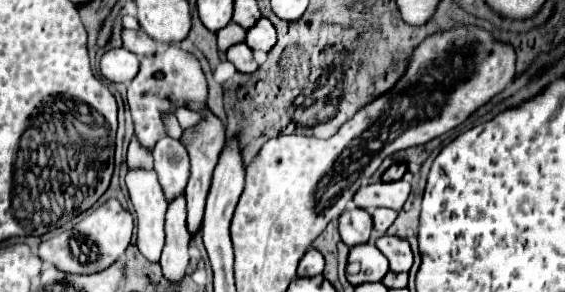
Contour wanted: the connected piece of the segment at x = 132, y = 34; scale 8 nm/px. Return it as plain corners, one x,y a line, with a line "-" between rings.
121,29
121,39
123,39
123,47
129,49
131,53
153,55
157,51
157,41
153,41
141,29
137,29
137,31
135,29

